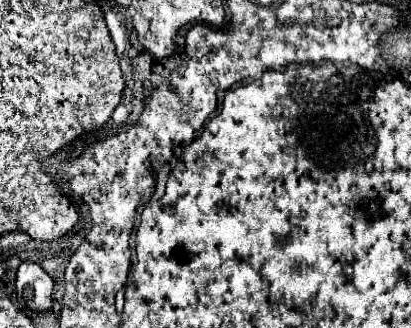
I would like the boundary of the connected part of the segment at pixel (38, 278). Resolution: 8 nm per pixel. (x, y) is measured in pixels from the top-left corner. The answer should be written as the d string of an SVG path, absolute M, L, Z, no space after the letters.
M22 264L16 272L16 292L18 302L24 308L34 312L52 310L52 294L54 294L54 280L38 266L38 264Z

